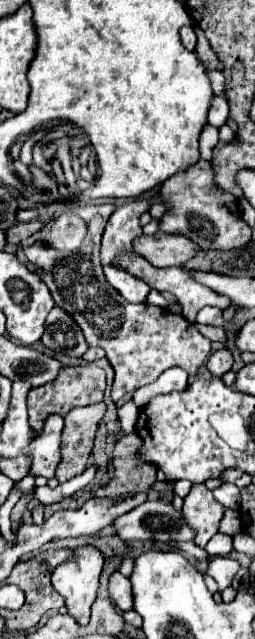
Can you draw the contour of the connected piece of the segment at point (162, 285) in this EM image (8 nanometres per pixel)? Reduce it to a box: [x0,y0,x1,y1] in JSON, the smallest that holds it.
[114,258,232,322]

